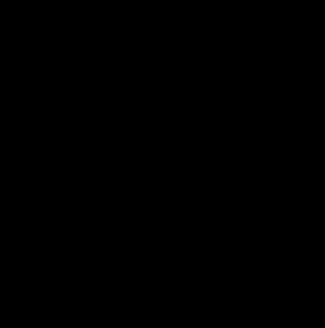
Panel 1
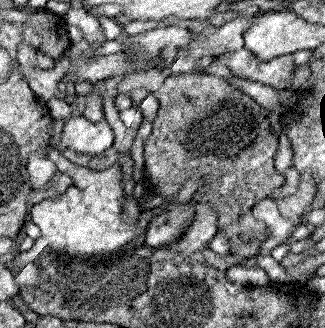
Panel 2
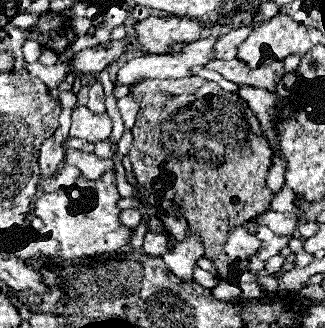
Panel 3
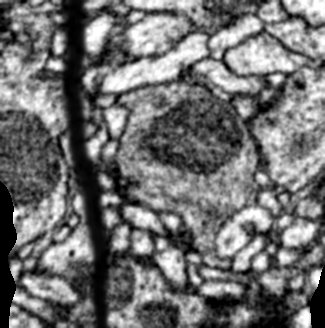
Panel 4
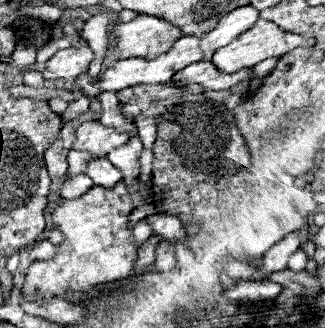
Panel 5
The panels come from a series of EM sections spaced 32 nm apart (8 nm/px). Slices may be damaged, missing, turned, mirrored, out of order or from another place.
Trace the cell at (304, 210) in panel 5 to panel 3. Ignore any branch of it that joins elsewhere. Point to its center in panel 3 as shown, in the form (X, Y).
(284, 202)

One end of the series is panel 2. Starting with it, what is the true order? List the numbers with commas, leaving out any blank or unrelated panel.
2, 3, 4, 5

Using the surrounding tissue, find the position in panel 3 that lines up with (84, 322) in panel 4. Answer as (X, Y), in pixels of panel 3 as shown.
(61, 311)

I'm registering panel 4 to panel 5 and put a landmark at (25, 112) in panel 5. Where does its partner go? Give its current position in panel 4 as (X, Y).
(40, 93)

